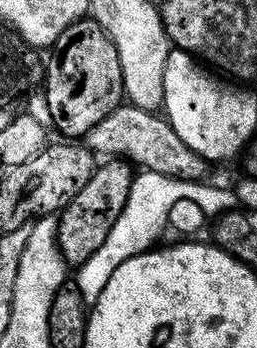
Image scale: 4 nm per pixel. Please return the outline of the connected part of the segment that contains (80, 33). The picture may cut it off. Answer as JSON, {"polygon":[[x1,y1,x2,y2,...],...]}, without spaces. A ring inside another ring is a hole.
{"polygon":[[89,17,77,19,72,25,68,25,68,29,64,29,64,33,60,33,60,37,52,44,52,50,49,52,50,63,44,67,44,88,46,87,46,107,50,110,50,119,54,122,54,127,59,131,62,137,84,137,94,125,98,125,110,113,124,103,124,92,122,89,122,70,120,69,120,57,116,53,116,45,111,41,110,34,100,26,97,21]]}

